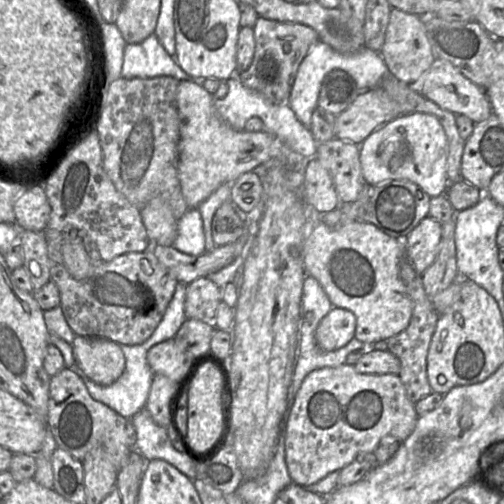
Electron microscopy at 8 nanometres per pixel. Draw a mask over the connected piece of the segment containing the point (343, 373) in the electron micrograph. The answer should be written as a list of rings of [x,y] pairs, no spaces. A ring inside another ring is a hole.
[[[343,364],[337,367],[324,367],[313,370],[303,380],[302,385],[295,396],[288,416],[288,421],[286,423],[285,460],[292,483],[295,483],[301,487],[307,487],[317,483],[328,474],[334,471],[340,471],[345,466],[349,465],[356,459],[358,455],[373,453],[377,448],[380,440],[387,435],[395,437],[399,442],[404,441],[413,432],[417,419],[418,415],[415,411],[414,404],[408,399],[404,385],[398,375],[360,374],[355,371],[354,366],[347,364]]]

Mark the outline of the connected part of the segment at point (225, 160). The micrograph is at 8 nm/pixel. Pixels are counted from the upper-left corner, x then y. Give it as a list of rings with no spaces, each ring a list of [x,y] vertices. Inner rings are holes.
[[[181,80],[176,89],[176,104],[179,115],[179,141],[177,173],[181,191],[188,208],[198,208],[217,188],[226,182],[235,182],[243,173],[252,171],[256,166],[269,161],[276,154],[278,141],[266,130],[250,132],[231,127],[217,113],[213,94],[202,84]]]

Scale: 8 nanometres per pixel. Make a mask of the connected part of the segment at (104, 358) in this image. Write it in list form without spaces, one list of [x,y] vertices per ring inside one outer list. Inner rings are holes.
[[[75,336],[71,344],[75,365],[100,386],[113,384],[125,369],[121,346],[102,337]]]

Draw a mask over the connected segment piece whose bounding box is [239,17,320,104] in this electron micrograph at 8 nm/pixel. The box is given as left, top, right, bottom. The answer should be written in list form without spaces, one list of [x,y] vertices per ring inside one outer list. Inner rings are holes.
[[[258,17],[253,27],[255,49],[249,67],[240,72],[241,83],[273,104],[285,104],[289,98],[298,67],[310,46],[319,40],[317,32],[301,23],[278,22]]]

